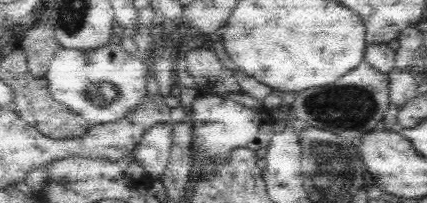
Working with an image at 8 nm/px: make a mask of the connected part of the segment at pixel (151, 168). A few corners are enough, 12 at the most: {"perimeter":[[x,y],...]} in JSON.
{"perimeter":[[171,124],[155,126],[133,154],[147,176],[163,178]]}

